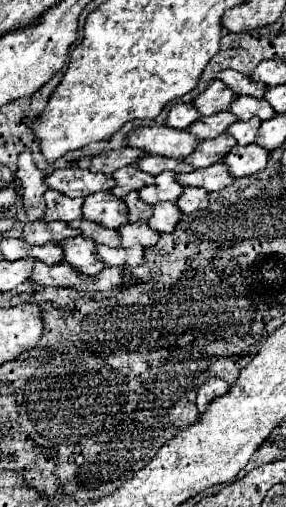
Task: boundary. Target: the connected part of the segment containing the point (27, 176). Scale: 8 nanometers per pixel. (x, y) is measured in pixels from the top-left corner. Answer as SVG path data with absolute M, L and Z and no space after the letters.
M25 150L19 156L17 178L23 184L23 204L27 208L29 222L43 220L45 218L45 200L43 200L43 194L47 192L47 184L43 182L45 174L33 164L29 150Z

